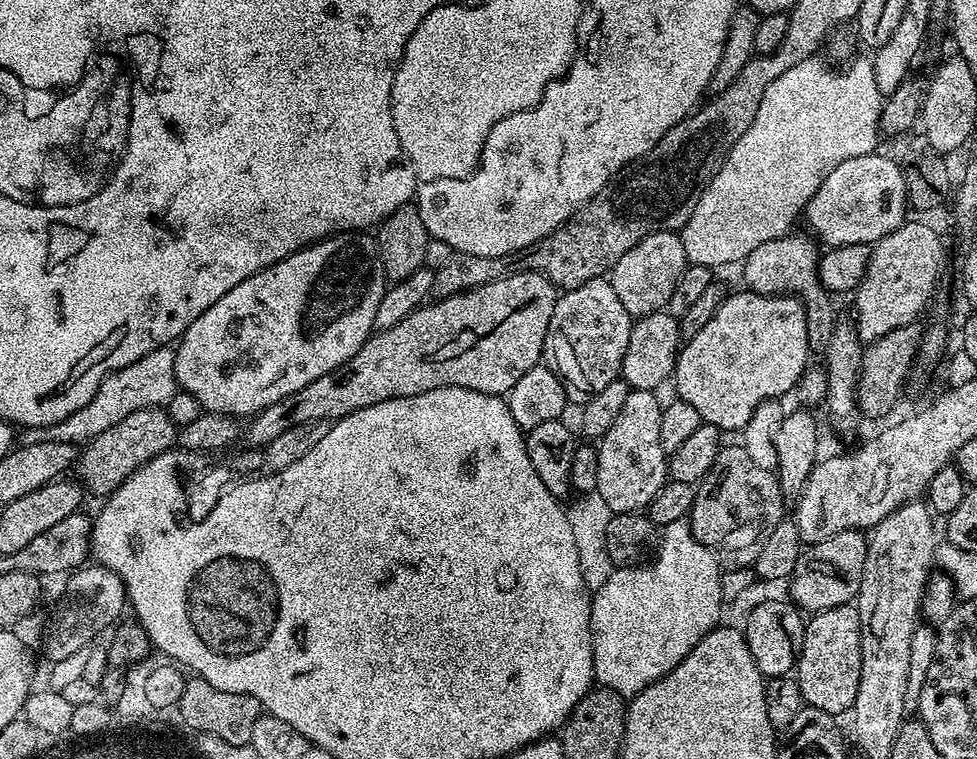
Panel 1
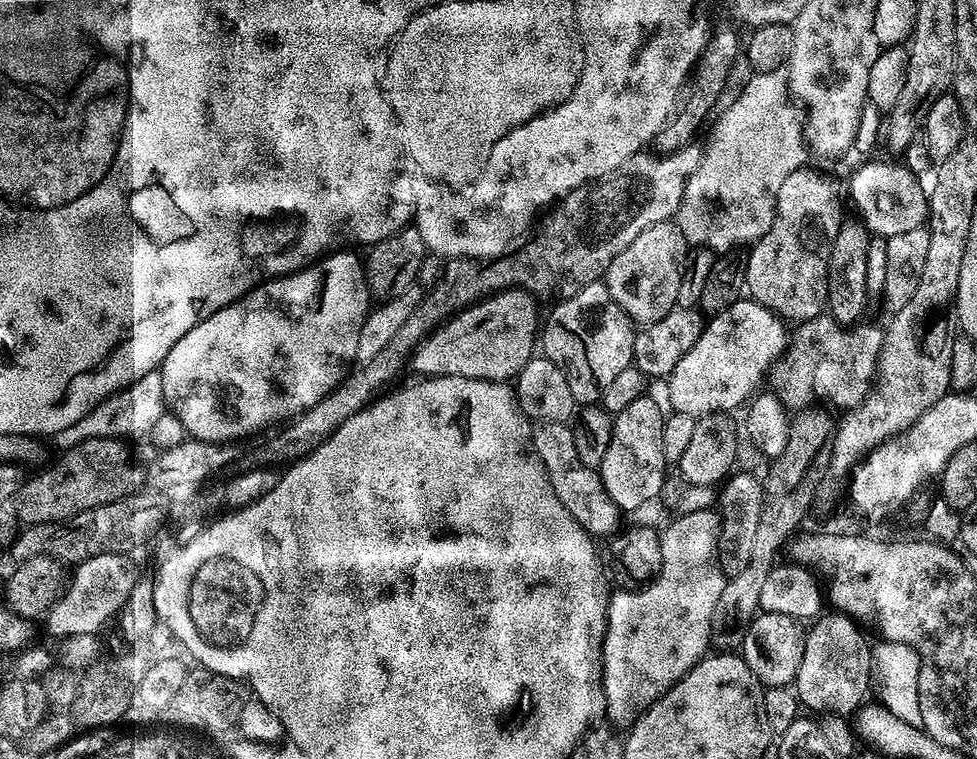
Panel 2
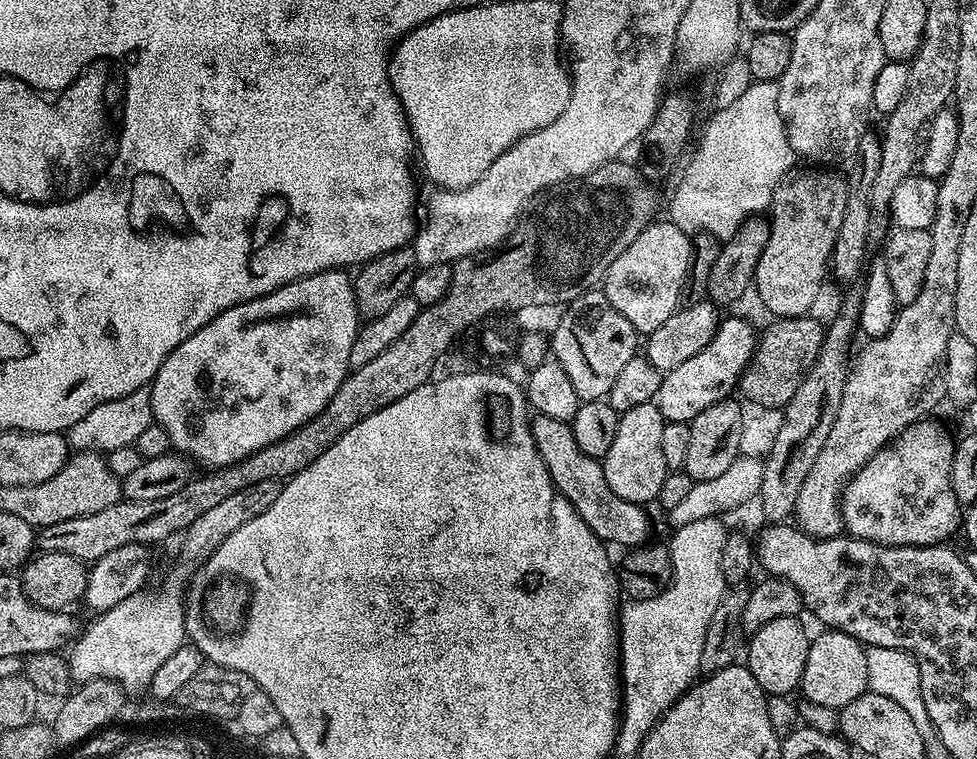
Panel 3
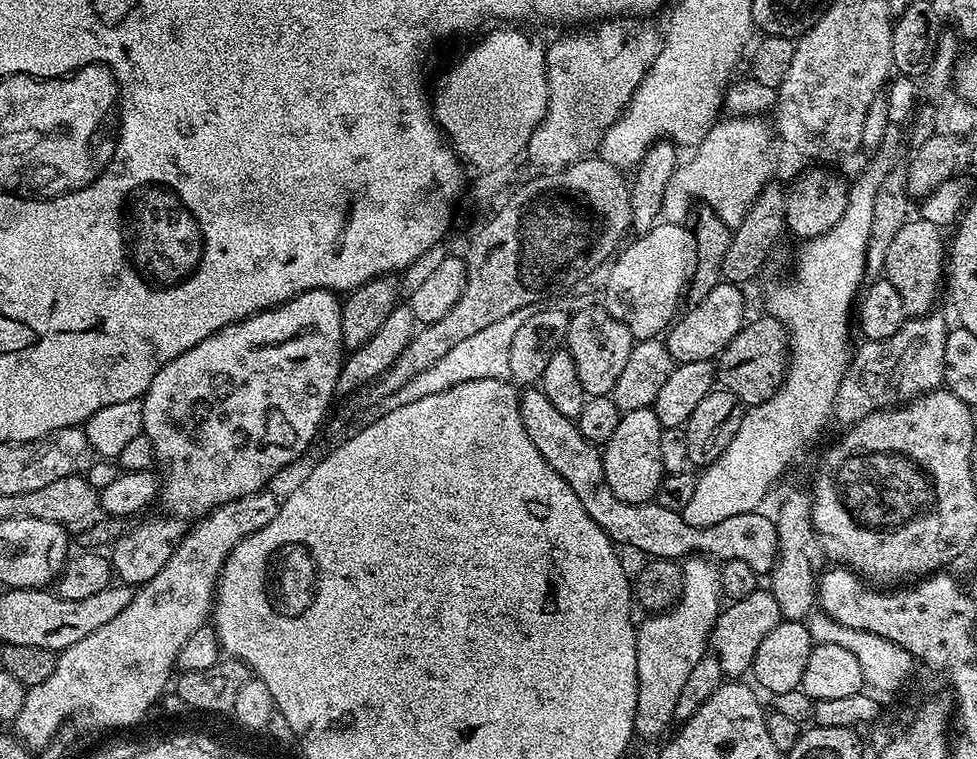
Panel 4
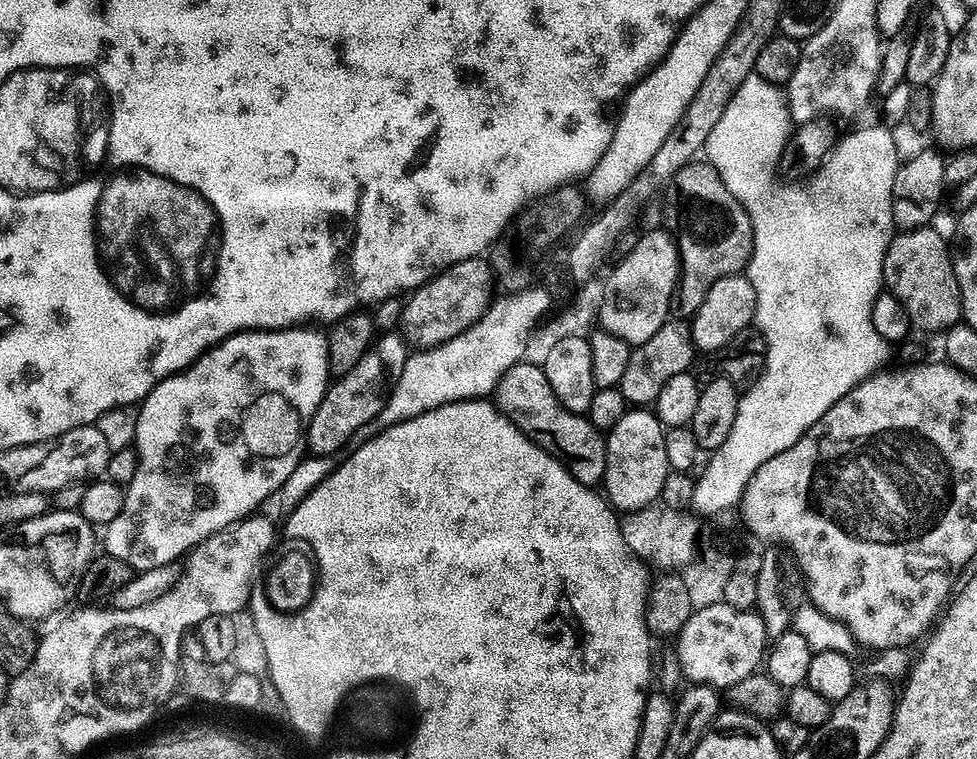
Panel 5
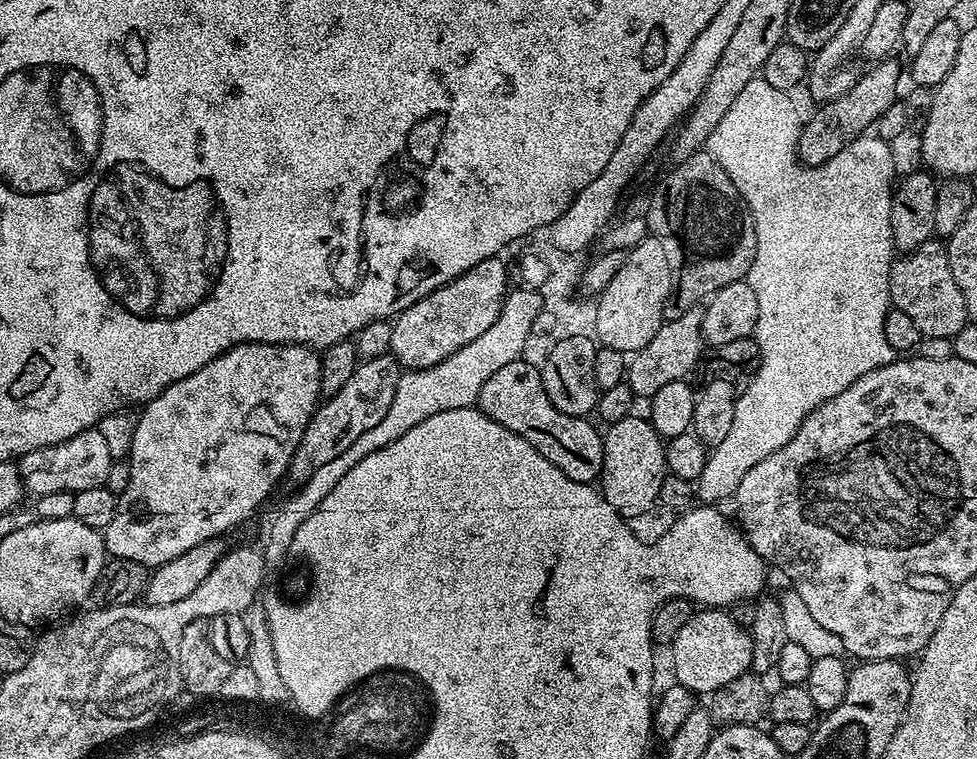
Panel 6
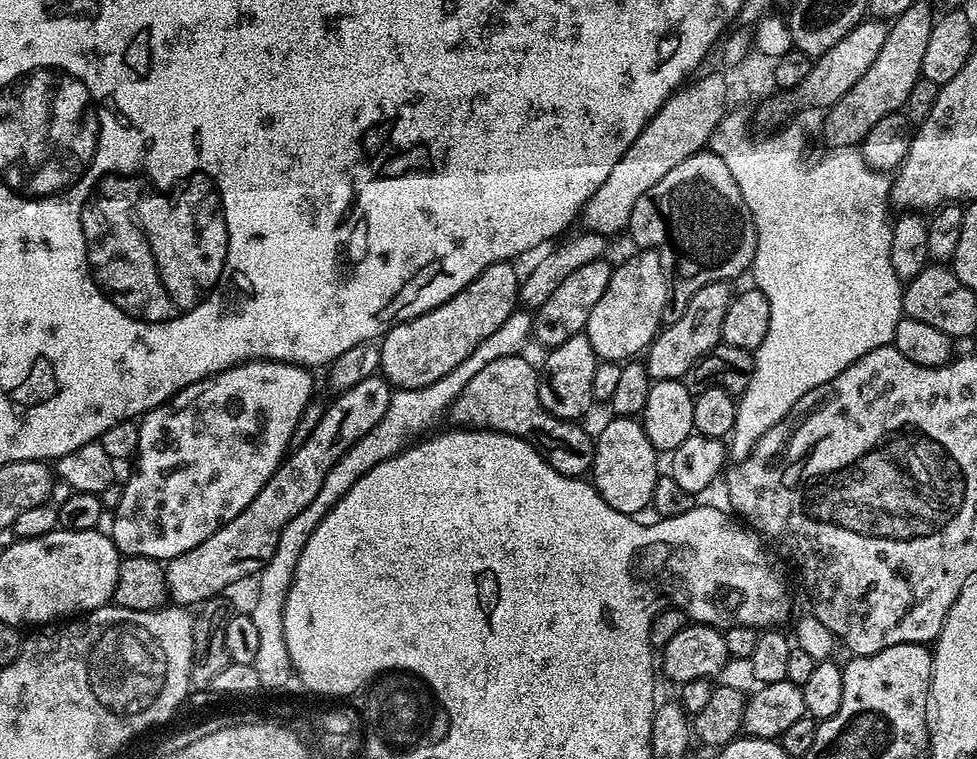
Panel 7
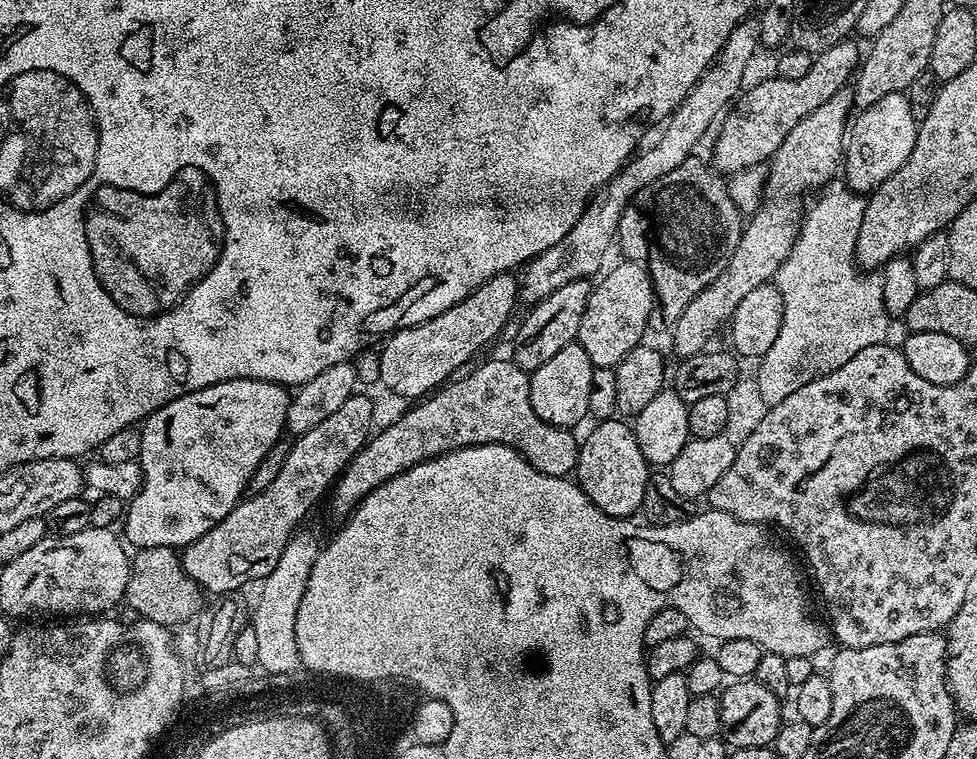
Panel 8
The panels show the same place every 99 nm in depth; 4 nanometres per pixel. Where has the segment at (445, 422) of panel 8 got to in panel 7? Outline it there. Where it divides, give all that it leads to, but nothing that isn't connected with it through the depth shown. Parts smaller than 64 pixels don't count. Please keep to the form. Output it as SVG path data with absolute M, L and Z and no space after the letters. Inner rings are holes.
M517 354L498 358L490 366L482 366L462 394L453 402L450 409L452 424L465 428L487 430L492 434L517 436L520 441L532 444L544 461L558 474L583 477L592 467L596 445L593 437L588 436L579 423L563 420L547 412L540 401L540 382L538 368L527 360L527 355ZM537 372L537 376L536 376Z

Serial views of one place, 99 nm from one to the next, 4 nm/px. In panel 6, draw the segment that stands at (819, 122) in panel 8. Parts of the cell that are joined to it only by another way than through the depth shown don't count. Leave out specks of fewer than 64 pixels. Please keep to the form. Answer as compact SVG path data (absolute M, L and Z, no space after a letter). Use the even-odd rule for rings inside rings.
M697 306L686 310L682 318L665 320L660 325L658 334L654 334L654 338L650 338L650 342L646 342L642 350L631 353L626 364L626 383L630 386L633 397L651 398L654 394L658 394L658 390L662 390L662 386L667 386L675 380L685 379L689 375L687 372L699 360L701 363L702 353L706 348L706 341L702 334L703 317L703 307ZM700 351L702 351L701 356Z

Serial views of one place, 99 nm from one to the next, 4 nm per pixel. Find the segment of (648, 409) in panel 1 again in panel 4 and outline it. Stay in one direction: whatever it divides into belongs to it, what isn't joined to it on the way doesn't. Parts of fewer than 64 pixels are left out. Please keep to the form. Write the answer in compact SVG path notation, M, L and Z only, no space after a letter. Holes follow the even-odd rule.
M652 408L630 410L621 415L614 438L603 445L604 477L619 500L628 504L647 504L653 499L666 475L662 466L661 426Z

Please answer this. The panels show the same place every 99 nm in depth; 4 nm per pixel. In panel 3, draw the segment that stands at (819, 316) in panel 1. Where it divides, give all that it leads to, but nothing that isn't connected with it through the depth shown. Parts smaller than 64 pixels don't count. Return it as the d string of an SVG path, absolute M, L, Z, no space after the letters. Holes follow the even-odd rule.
M826 168L797 169L781 181L772 197L770 209L770 239L755 267L753 280L763 306L772 316L781 319L795 319L807 315L816 302L822 288L822 280L827 277L833 247L836 244L838 229L842 226L847 198L848 182L841 174L834 174Z

